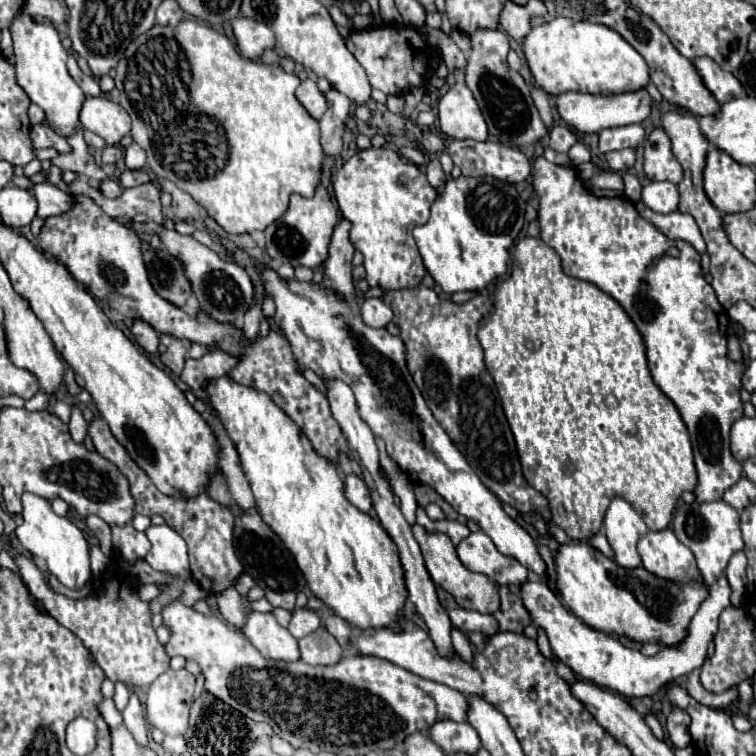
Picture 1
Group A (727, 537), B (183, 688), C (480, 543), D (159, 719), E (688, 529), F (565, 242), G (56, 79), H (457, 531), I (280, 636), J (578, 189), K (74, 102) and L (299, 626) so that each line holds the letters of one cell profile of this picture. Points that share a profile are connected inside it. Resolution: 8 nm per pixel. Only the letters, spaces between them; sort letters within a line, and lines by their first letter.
A E
B D
C
F J
G K
H
I
L

